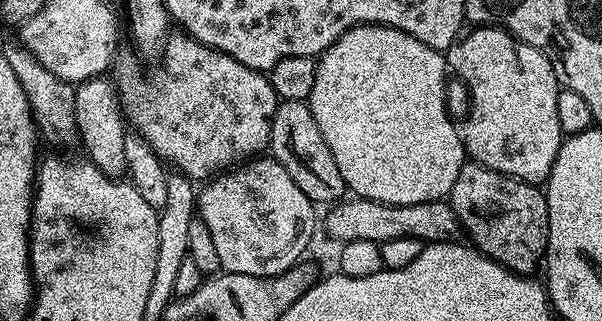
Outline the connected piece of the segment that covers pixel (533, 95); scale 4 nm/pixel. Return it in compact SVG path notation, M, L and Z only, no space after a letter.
M475 26L472 32L460 35L459 39L447 49L445 59L448 69L455 72L467 83L471 95L471 113L461 124L461 139L466 155L474 163L512 176L526 184L542 185L553 170L553 162L565 139L561 122L557 122L557 94L561 91L549 58L533 46L516 40L511 33L498 26Z

